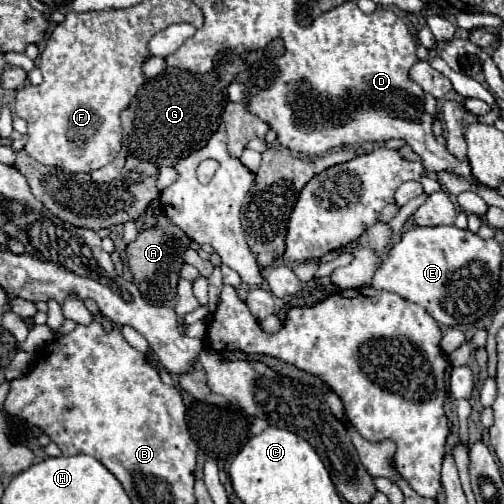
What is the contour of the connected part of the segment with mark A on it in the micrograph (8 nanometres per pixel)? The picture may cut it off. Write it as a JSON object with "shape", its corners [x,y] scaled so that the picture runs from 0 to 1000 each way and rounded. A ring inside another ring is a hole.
{"shape":[[[327,425],[312,433],[312,444],[304,452],[284,456],[272,476],[252,488],[252,520],[264,544],[264,560],[292,603],[335,603],[335,595],[343,595],[351,579],[355,536],[363,528],[359,500],[367,492],[375,492],[375,472]]]}

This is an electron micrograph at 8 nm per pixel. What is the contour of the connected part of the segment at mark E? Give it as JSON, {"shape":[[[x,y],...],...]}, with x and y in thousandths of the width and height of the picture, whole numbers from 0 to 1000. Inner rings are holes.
{"shape":[[[819,448],[796,464],[772,504],[756,516],[752,532],[740,544],[736,567],[748,575],[784,579],[796,591],[831,603],[859,627],[875,647],[911,647],[946,639],[978,607],[990,579],[990,540],[994,540],[998,492],[986,476],[958,476],[931,456],[911,456],[903,448]]]}

